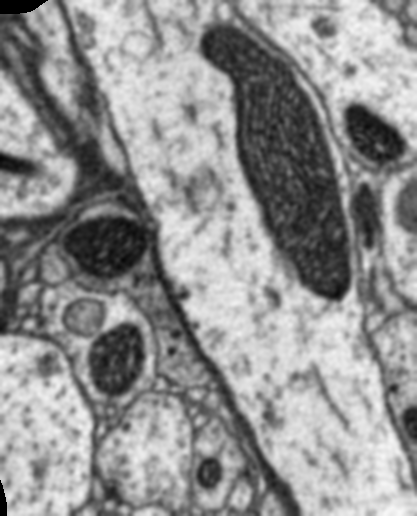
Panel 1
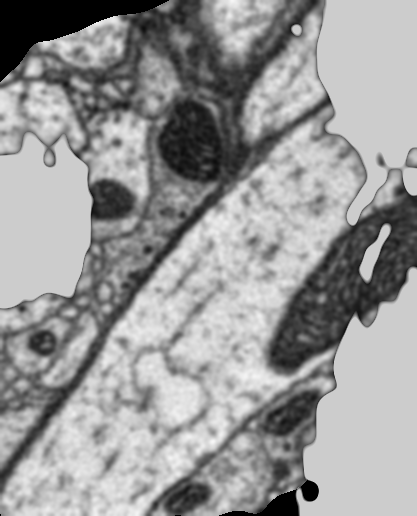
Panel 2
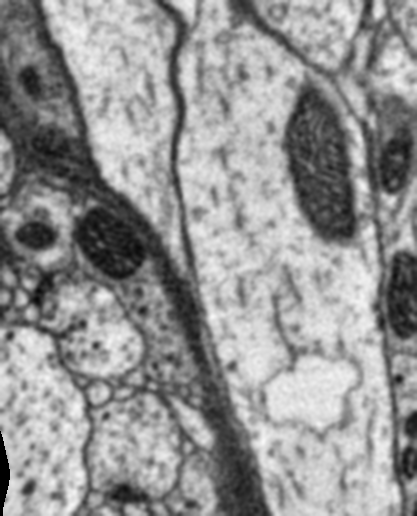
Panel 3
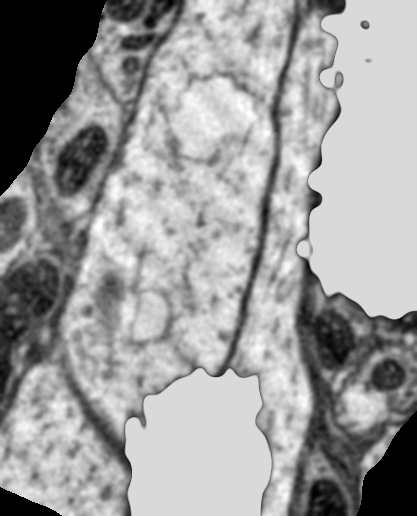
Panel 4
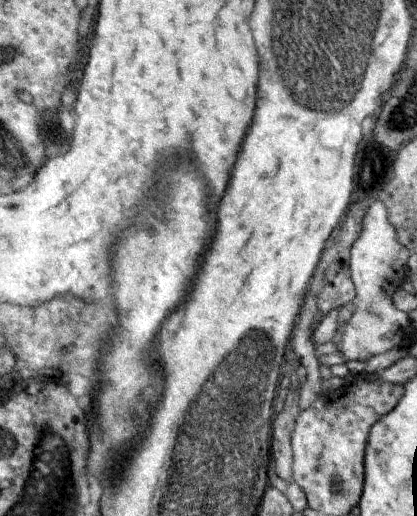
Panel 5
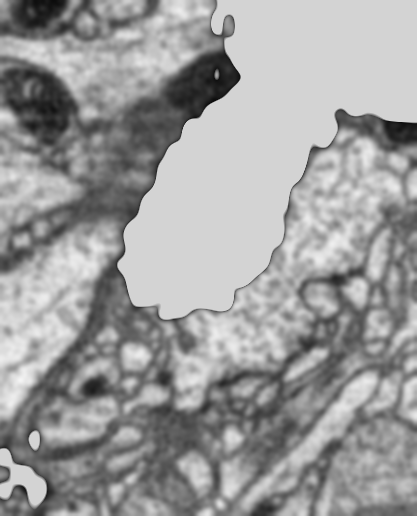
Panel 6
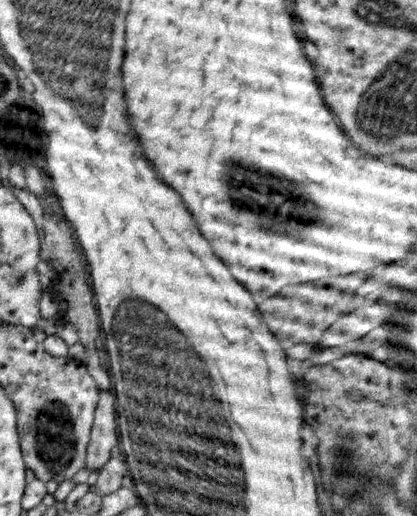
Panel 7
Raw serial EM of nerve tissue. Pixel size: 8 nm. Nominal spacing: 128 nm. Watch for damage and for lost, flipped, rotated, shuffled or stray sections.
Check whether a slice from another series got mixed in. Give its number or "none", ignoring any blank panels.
6

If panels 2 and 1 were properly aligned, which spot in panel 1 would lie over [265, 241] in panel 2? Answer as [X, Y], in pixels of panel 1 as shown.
[214, 232]

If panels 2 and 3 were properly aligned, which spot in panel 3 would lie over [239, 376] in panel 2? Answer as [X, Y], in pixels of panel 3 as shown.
[346, 329]

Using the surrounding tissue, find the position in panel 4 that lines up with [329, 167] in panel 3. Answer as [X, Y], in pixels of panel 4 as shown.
[91, 305]

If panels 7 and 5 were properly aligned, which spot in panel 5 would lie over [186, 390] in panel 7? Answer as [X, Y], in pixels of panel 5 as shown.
[207, 427]

